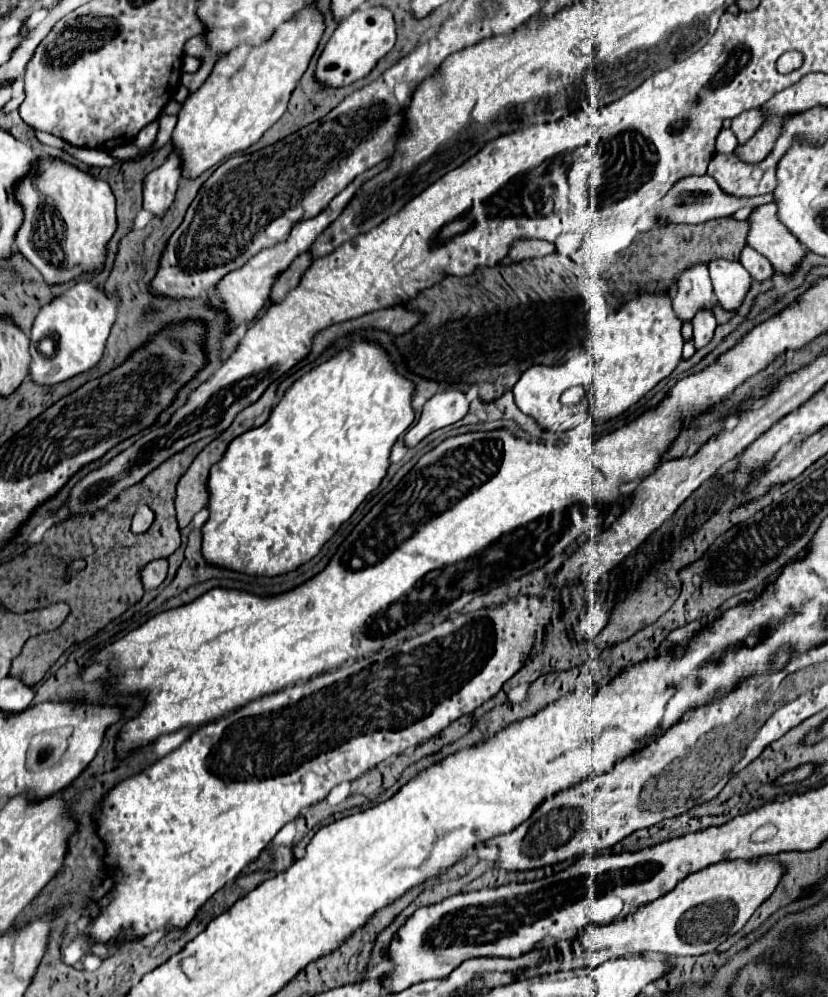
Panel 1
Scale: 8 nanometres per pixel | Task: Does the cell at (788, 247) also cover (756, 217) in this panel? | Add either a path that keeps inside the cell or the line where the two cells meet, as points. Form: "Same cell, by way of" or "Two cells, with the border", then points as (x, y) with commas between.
Same cell, by way of (775, 228)

